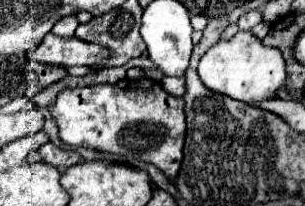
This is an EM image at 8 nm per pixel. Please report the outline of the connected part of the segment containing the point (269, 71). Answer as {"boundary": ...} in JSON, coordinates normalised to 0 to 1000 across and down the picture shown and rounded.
{"boundary":[[[784,150],[757,189],[711,199],[659,277],[646,345],[652,345],[659,393],[692,442],[751,461],[751,471],[803,490],[803,500],[902,481],[915,432],[934,422],[934,393],[941,393],[928,257],[908,228],[862,218],[856,189],[836,180],[823,150]]]}

